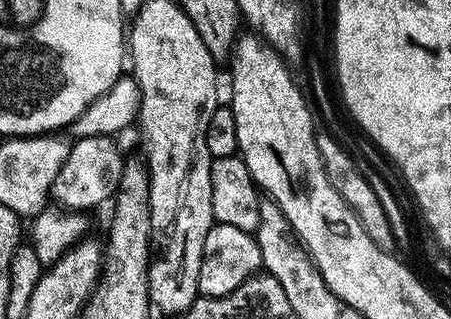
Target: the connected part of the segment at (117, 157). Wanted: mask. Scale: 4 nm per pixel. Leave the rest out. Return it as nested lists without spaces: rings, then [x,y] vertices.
[[[101,135],[76,139],[70,145],[68,158],[50,190],[52,199],[61,205],[58,207],[71,212],[87,212],[105,201],[108,203],[116,195],[125,158],[114,142],[110,135]]]

